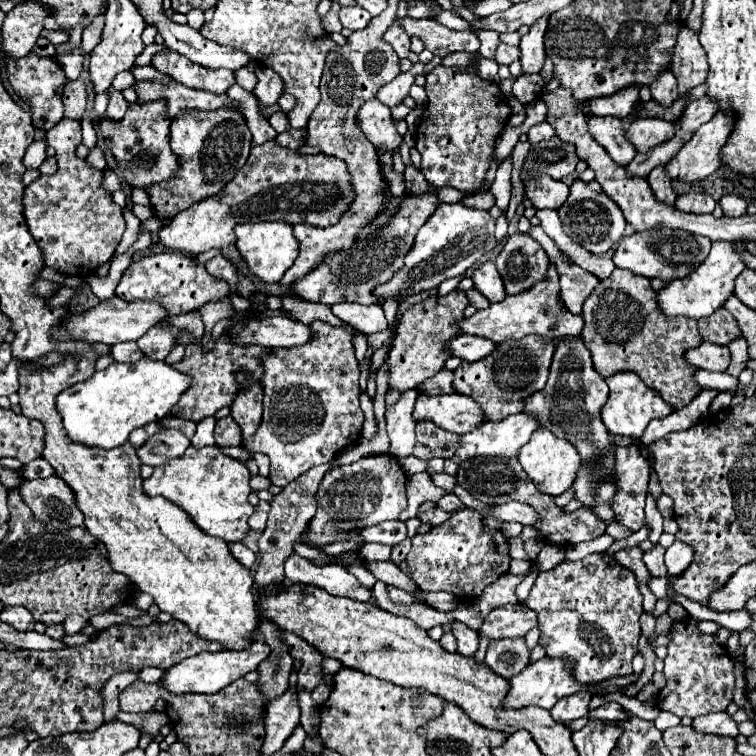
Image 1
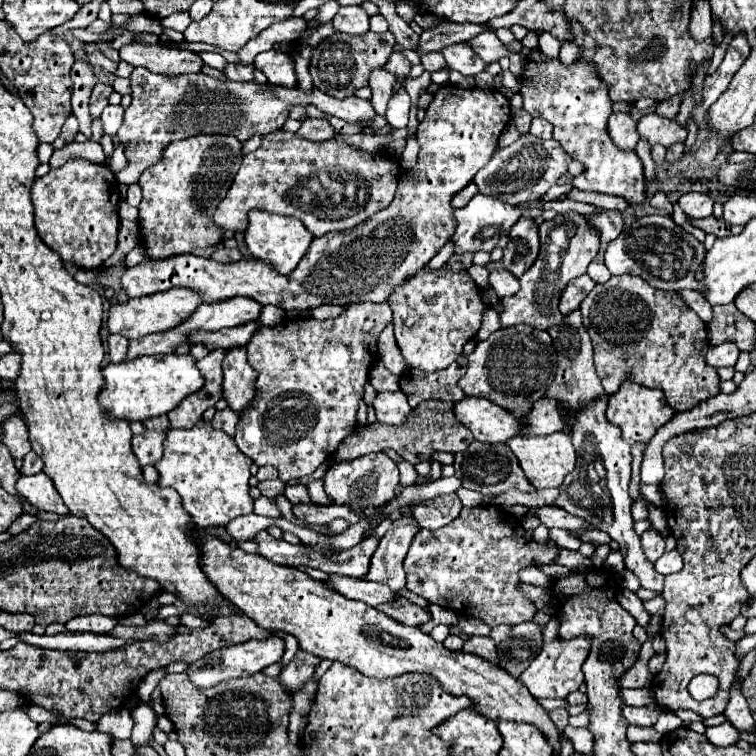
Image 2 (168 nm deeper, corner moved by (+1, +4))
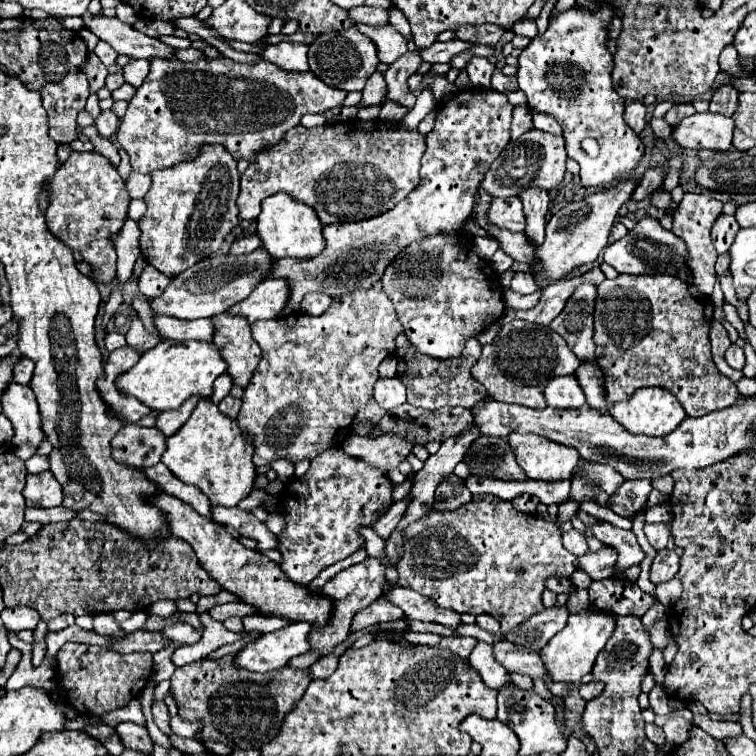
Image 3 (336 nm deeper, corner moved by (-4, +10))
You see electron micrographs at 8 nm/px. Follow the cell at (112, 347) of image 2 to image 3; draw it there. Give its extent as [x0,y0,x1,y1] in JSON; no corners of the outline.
[105,332,125,352]

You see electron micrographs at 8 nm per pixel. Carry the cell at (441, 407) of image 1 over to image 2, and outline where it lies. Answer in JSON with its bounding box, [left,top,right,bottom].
[454,396,520,444]

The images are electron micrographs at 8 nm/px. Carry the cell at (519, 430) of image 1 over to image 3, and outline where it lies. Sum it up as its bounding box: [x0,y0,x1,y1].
[545,376,585,408]

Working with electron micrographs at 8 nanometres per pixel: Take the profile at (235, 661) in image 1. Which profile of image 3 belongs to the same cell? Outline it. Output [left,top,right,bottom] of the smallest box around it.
[233,622,311,672]

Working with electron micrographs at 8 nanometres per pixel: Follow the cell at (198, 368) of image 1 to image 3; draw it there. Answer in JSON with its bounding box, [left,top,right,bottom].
[155,398,197,436]

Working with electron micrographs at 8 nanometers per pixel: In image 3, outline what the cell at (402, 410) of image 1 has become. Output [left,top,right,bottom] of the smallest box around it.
[373,376,405,410]

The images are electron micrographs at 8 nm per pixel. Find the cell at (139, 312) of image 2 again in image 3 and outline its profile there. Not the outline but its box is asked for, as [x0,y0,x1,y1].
[151,248,273,320]

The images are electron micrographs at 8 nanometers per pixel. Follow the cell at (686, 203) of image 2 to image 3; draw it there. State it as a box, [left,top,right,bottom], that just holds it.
[673,194,723,296]

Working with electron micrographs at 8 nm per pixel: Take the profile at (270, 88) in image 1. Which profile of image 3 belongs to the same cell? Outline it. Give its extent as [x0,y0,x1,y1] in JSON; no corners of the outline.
[261,42,307,72]

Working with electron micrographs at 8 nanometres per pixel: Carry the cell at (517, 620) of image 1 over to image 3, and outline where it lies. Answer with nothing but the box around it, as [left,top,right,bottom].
[383,494,577,632]

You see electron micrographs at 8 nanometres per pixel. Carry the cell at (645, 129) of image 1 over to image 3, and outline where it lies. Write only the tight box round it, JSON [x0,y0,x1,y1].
[673,112,733,152]

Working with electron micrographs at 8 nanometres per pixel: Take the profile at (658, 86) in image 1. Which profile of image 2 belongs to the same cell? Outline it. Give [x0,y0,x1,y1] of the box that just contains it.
[656,96,680,118]

